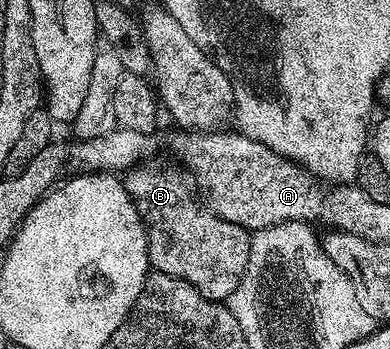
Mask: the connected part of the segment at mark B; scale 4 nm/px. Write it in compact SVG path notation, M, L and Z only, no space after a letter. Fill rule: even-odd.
M140 163L126 170L123 186L133 199L147 232L150 268L192 285L205 299L226 302L245 275L251 250L251 233L237 223L222 221L197 196L191 174L175 165Z

